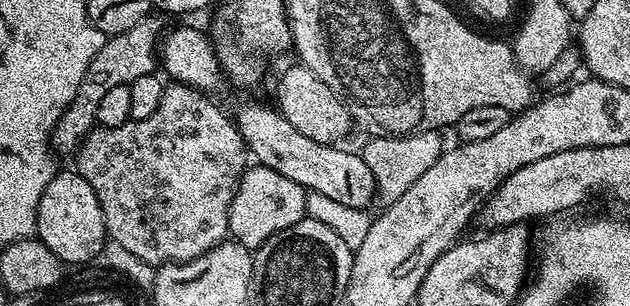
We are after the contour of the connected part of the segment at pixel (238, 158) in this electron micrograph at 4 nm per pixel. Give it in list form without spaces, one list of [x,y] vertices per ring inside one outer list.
[[[175,82],[169,83],[162,94],[162,102],[158,106],[158,110],[154,110],[154,114],[150,114],[150,118],[130,119],[122,126],[114,126],[113,128],[93,127],[92,131],[80,141],[80,147],[74,153],[75,171],[79,172],[82,178],[86,178],[86,182],[90,182],[94,194],[98,194],[98,206],[102,206],[107,239],[118,242],[118,246],[130,250],[130,254],[134,254],[134,258],[142,258],[142,262],[153,266],[171,263],[184,264],[187,260],[198,258],[209,252],[214,246],[224,243],[229,235],[228,211],[232,195],[236,192],[236,182],[246,167],[246,161],[244,161],[244,156],[246,160],[246,149],[244,140],[236,129],[235,123],[230,119],[229,113],[227,116],[212,100],[215,99],[200,92],[197,88]]]

